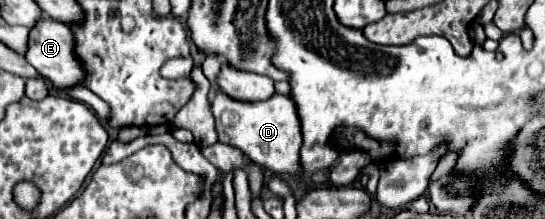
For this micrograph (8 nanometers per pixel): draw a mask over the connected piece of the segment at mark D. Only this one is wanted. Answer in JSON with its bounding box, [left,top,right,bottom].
[210,89,302,175]

